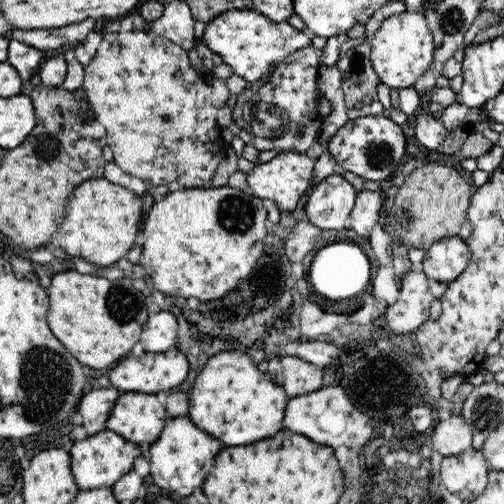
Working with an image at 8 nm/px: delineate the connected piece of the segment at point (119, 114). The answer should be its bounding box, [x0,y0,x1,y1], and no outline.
[82,30,225,189]

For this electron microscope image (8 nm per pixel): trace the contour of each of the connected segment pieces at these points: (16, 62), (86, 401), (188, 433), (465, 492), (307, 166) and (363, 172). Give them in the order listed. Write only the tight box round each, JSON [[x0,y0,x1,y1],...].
[[7,40,42,82],[78,386,122,436],[144,417,224,496],[440,447,490,502],[245,152,315,212],[327,116,406,180]]

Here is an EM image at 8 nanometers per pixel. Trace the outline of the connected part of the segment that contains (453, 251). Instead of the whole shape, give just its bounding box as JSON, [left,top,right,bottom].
[423,235,470,283]

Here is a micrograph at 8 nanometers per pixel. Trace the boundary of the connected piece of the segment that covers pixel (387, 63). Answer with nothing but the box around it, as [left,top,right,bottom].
[368,11,434,89]

